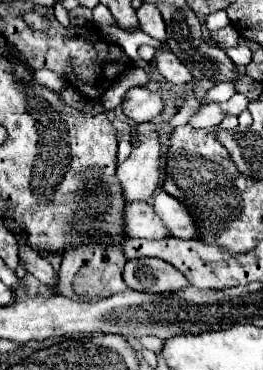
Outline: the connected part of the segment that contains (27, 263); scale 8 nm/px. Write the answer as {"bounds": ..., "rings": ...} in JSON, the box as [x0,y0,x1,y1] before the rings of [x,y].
{"bounds":[19,246,59,288],"rings":[[[25,246],[25,248],[19,248],[19,262],[27,268],[27,272],[31,272],[41,284],[47,284],[51,288],[57,288],[59,286],[59,278],[57,278],[57,272],[53,270],[53,266],[41,258],[33,248]]]}

